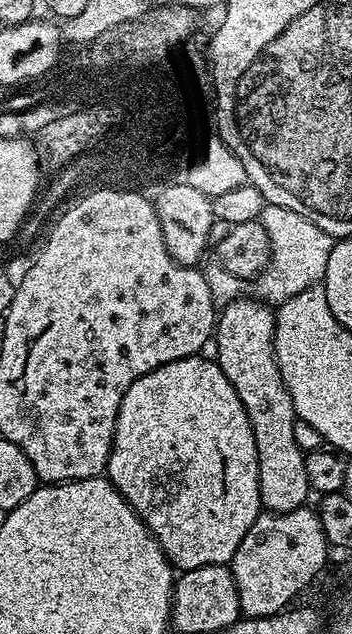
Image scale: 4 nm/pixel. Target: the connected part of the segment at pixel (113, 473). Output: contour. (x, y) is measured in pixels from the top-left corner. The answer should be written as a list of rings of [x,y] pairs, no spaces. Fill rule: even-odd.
[[[207,355],[177,359],[141,375],[125,391],[105,476],[146,523],[176,570],[227,565],[233,559],[261,512],[259,464],[249,415],[218,361]]]

